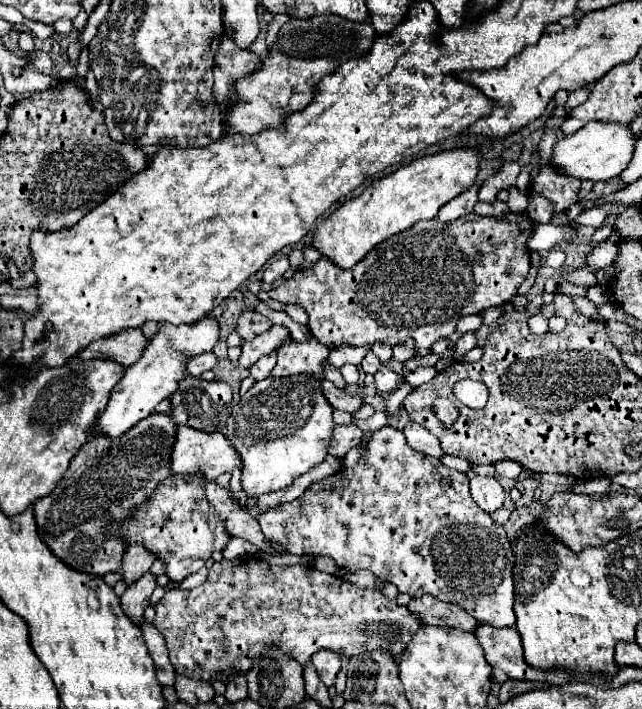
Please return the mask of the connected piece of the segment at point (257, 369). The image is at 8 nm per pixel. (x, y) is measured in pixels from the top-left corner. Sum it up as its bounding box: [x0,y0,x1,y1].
[250,351,276,381]

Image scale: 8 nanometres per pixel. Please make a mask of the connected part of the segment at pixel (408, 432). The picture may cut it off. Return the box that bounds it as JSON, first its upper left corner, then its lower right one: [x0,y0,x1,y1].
[404,423,444,459]

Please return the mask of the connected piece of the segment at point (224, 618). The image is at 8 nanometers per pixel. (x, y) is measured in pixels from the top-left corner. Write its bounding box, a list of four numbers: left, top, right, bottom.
[152,555,420,685]

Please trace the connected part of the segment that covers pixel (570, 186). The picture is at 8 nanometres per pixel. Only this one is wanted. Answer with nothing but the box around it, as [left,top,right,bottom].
[530,165,580,213]

